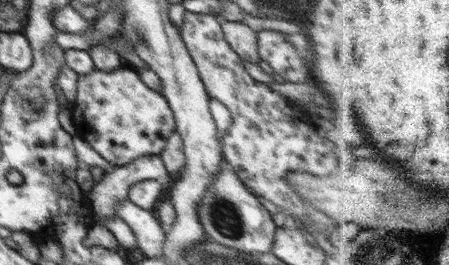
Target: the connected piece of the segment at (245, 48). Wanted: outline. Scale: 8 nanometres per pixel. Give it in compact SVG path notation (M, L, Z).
M222 21L221 30L230 48L243 60L252 63L260 61L257 51L257 31L235 21Z

